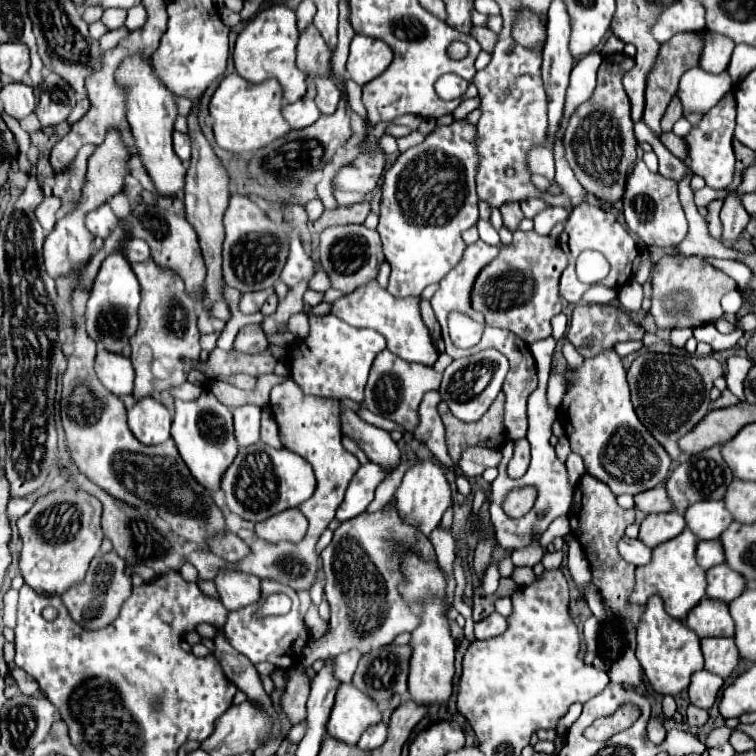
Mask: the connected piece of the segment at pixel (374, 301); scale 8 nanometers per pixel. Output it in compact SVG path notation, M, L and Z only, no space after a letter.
M374 280L366 286L360 286L352 294L346 294L344 298L336 300L332 304L332 314L342 318L344 322L348 322L350 326L372 328L372 330L380 332L388 342L388 350L408 362L432 366L438 358L438 350L434 350L428 328L424 326L422 316L420 316L420 298L414 298L414 296L394 298L388 290L380 288L378 282Z

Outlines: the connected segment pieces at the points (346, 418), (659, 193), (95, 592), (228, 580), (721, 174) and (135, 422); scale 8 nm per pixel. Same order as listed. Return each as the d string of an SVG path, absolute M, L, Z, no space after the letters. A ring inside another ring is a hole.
M340 410L340 426L342 436L352 438L372 462L382 464L388 472L396 468L400 462L400 450L386 430L364 422L352 410Z
M638 160L628 176L626 192L624 192L624 218L628 228L646 244L660 248L674 248L686 236L686 216L682 204L678 200L678 184L660 176L658 172L650 172L644 160Z
M108 552L104 556L96 556L90 562L90 568L84 576L84 580L76 582L76 586L68 588L62 594L62 600L70 612L70 616L86 630L98 630L108 626L120 612L124 600L130 596L132 592L132 578L126 570L126 564L120 556L116 556L114 552Z
M222 570L214 582L220 600L228 610L240 610L260 600L260 580L252 574Z
M728 92L726 98L720 100L716 108L708 110L708 114L704 114L702 120L696 126L692 126L692 130L684 136L692 172L702 176L706 186L710 186L714 190L724 190L732 182L732 176L734 176L732 138L734 138L735 118L736 101L733 93Z
M142 398L128 410L128 424L142 444L162 444L170 438L172 416L154 398Z

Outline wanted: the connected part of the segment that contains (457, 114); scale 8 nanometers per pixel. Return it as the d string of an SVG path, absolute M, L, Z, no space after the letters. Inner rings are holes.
M470 98L470 100L464 100L456 110L454 110L454 118L460 120L460 118L466 118L472 110L476 110L480 106L480 98Z

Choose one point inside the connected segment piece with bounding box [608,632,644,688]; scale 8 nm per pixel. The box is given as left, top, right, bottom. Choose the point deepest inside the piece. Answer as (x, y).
(627, 671)

